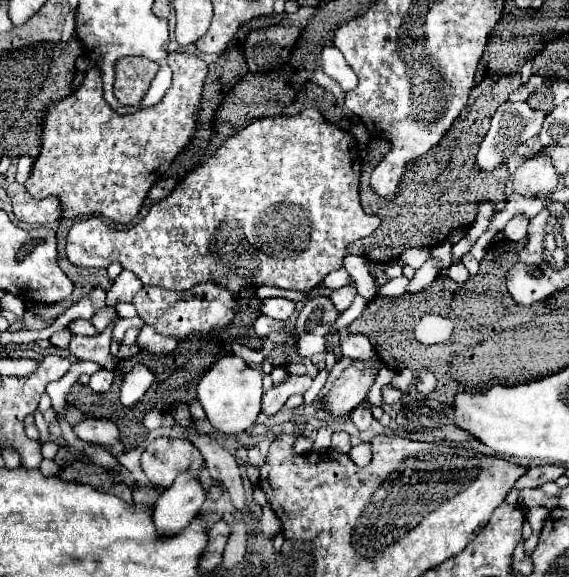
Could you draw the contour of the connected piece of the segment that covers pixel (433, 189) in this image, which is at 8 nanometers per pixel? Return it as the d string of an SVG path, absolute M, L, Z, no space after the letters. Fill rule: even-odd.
M494 75L486 77L480 85L474 87L474 91L468 97L466 109L462 109L460 117L454 121L454 125L446 131L442 141L430 149L426 155L418 157L408 163L406 175L402 177L402 183L398 185L398 195L394 199L382 199L378 193L370 187L370 171L380 163L380 155L384 155L390 149L390 143L376 139L368 149L368 163L362 167L360 177L360 205L366 213L378 215L382 219L378 231L362 241L354 241L348 247L348 253L362 255L372 263L382 261L394 261L402 255L402 251L410 247L434 247L452 229L458 227L470 227L476 217L476 203L482 199L490 199L496 209L502 209L504 205L504 189L508 183L508 169L506 165L496 167L492 173L474 171L474 159L478 153L478 147L488 131L490 119L494 111L508 101L510 93L516 91L522 85L520 75ZM380 147L388 147L382 149Z

